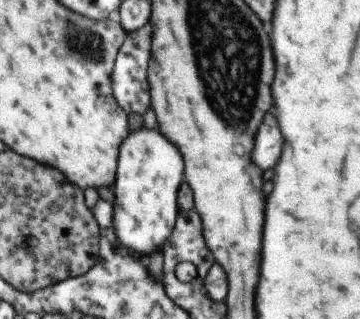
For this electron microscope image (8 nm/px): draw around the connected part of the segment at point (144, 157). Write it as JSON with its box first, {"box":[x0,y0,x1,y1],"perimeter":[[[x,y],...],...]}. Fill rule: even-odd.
{"box":[112,126,183,260],"perimeter":[[[145,126],[130,131],[118,150],[118,167],[112,192],[115,196],[114,229],[118,241],[141,260],[170,238],[177,215],[177,190],[183,182],[183,158],[175,144],[158,129]]]}

